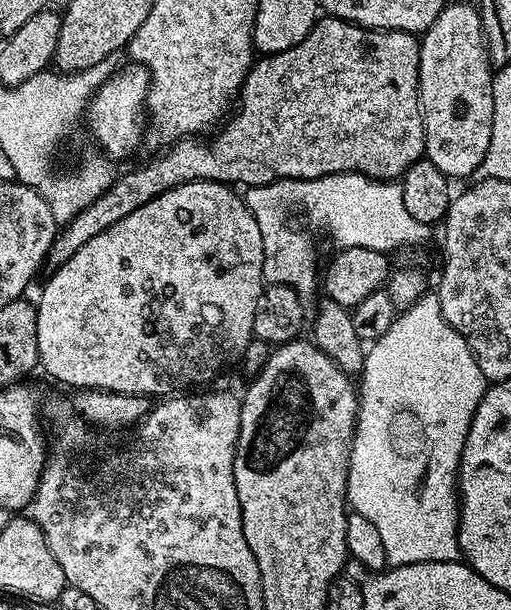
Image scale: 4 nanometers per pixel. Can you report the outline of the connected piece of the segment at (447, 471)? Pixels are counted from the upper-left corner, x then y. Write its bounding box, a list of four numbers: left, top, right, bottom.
[347,295,484,567]

